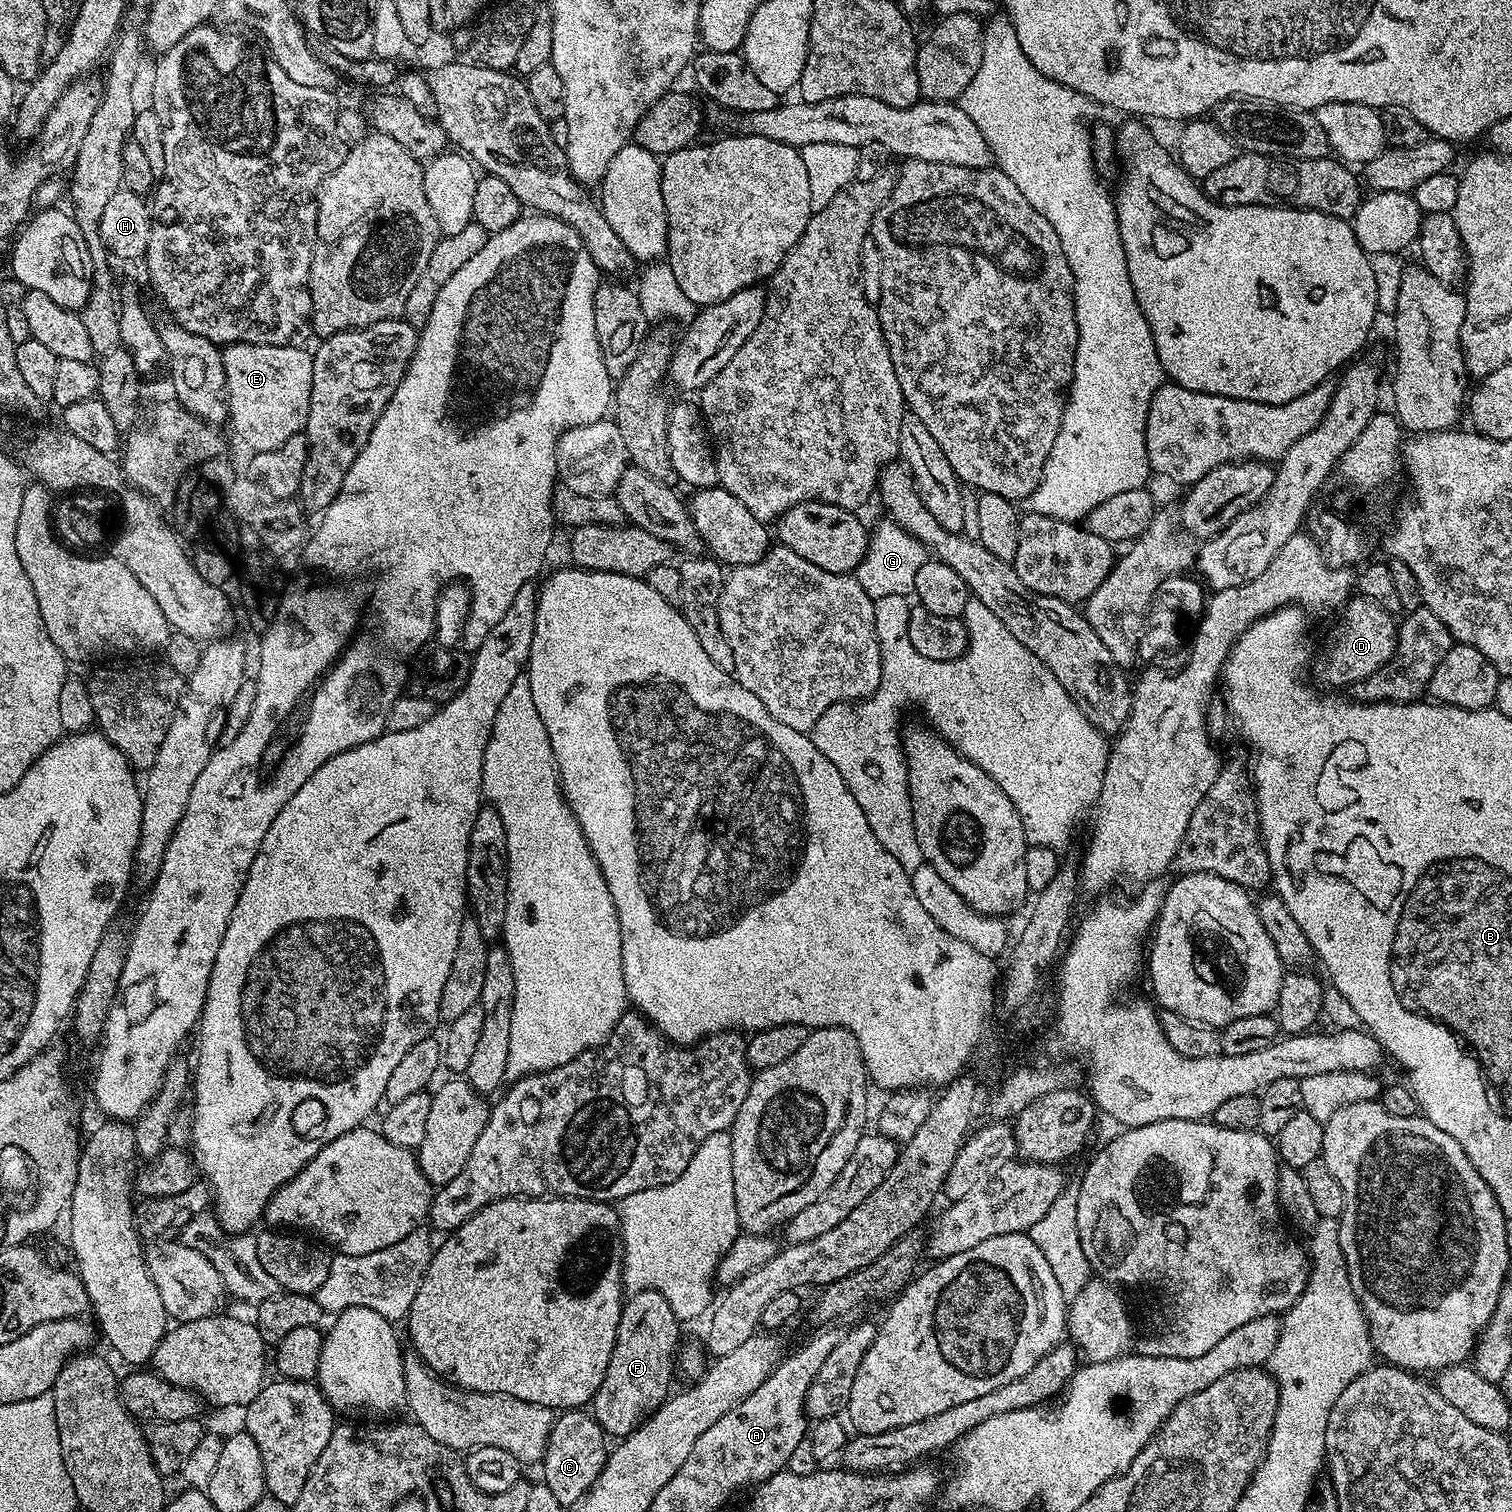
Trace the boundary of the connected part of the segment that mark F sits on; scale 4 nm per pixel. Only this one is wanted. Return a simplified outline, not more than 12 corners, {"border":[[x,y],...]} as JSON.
{"border":[[655,1290],[625,1299],[590,1415],[630,1435],[668,1399],[681,1321]]}

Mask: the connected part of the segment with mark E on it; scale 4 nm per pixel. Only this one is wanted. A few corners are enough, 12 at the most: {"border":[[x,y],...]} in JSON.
{"border":[[223,349],[228,420],[253,453],[304,432],[312,352]]}

